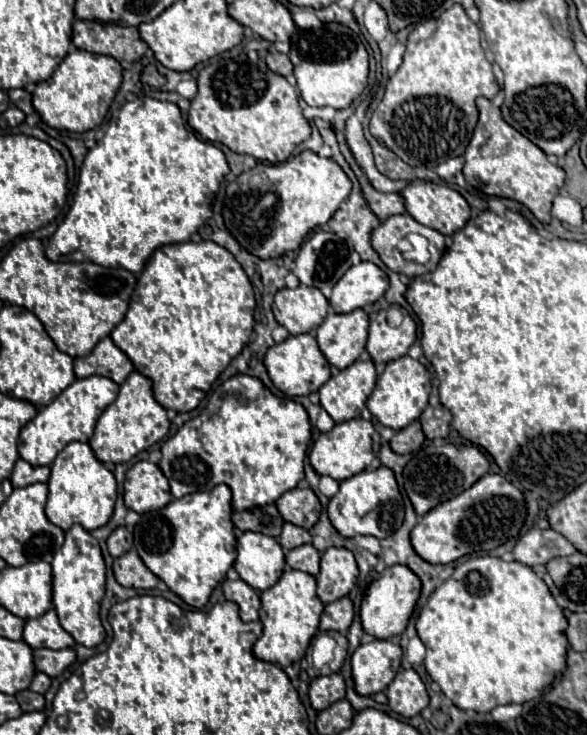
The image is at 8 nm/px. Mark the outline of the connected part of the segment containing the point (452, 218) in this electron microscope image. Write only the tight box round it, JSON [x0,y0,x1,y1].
[402,181,472,237]

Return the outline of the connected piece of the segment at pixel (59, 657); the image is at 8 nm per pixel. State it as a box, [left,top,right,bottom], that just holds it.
[34,647,76,677]

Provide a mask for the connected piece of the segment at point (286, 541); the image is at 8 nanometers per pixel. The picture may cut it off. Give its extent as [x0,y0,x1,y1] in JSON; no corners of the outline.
[280,523,312,549]

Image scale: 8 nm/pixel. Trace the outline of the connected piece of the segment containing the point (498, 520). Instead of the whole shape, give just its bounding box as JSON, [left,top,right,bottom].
[412,473,528,563]

